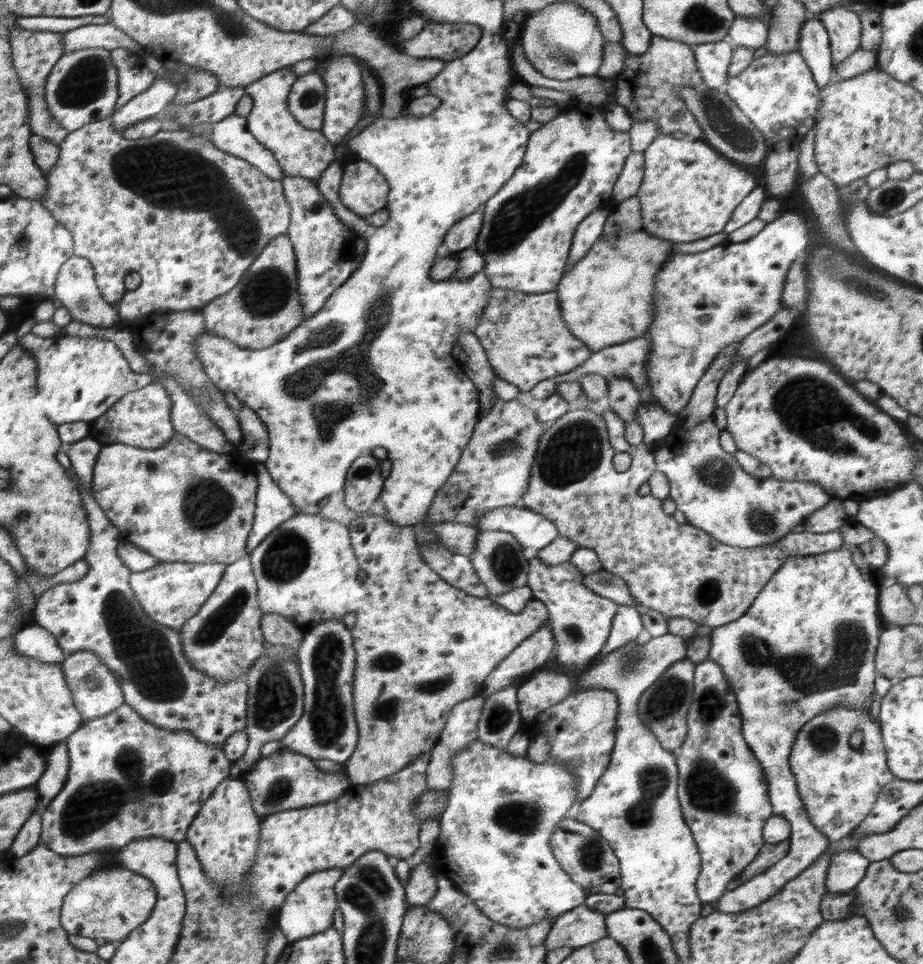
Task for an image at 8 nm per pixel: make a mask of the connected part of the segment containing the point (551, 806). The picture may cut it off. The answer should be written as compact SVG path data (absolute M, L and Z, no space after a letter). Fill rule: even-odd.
M476 739L466 748L463 748L456 756L452 757L453 777L449 788L448 804L444 812L439 816L440 831L437 836L432 858L435 868L439 875L445 876L451 880L464 894L470 897L470 900L476 905L484 916L487 916L494 922L499 922L508 928L528 928L541 920L555 920L561 914L580 906L587 894L579 884L574 884L564 869L558 864L550 846L550 839L556 825L565 816L574 813L577 806L578 787L575 774L558 759L548 757L543 763L532 762L527 755L513 755L506 750L496 748L480 742Z

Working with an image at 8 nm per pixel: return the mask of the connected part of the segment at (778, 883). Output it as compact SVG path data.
M842 547L837 551L806 555L806 558L792 555L760 590L744 616L728 625L718 626L711 632L711 647L707 658L721 666L726 682L737 699L743 737L764 772L772 814L784 817L791 827L788 838L790 846L786 856L744 885L727 890L717 902L717 910L720 912L736 914L758 906L781 891L783 885L808 868L818 855L825 852L825 848L832 845L828 838L816 831L804 810L805 806L789 765L789 756L801 726L822 710L834 705L846 705L849 709L870 711L877 675L875 649L879 645L878 631L882 622L877 603L877 587L864 580L852 559L852 549Z

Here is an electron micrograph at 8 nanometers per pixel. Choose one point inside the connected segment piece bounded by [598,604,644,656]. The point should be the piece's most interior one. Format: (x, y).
(627, 625)

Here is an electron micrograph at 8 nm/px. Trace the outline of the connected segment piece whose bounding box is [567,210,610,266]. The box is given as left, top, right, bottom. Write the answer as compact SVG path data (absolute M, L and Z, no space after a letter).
M596 210L580 222L570 245L567 266L572 266L580 258L586 256L587 251L601 238L608 216L610 216L608 210Z

